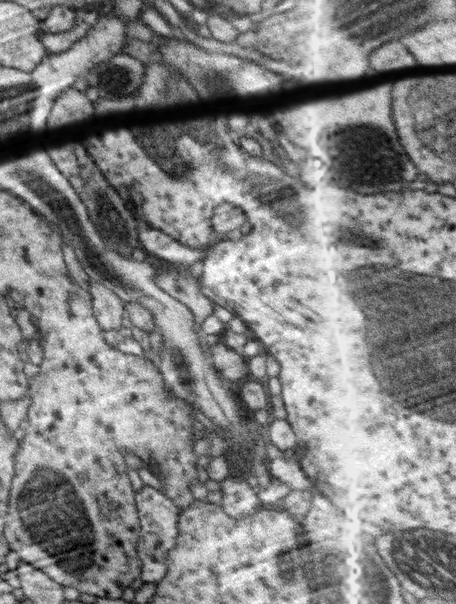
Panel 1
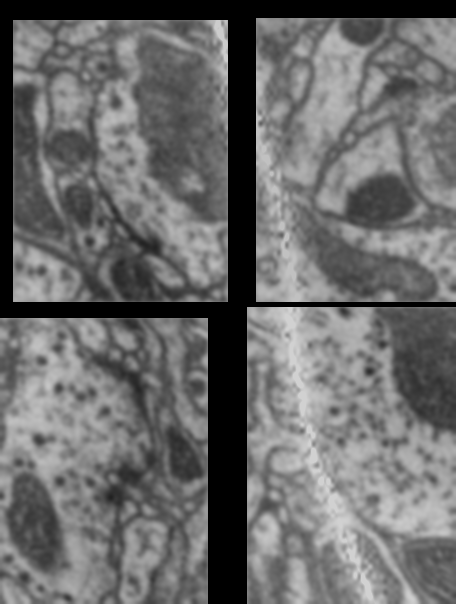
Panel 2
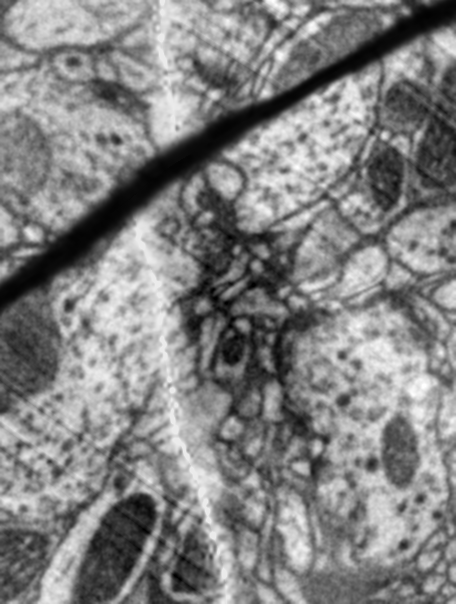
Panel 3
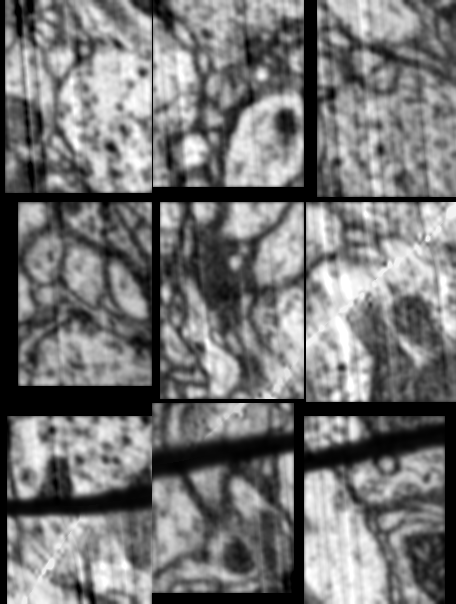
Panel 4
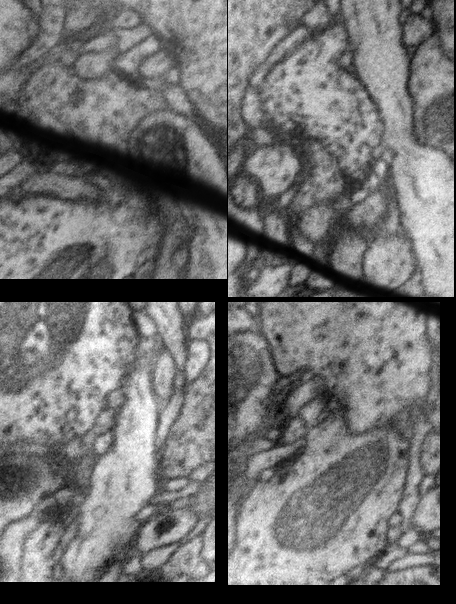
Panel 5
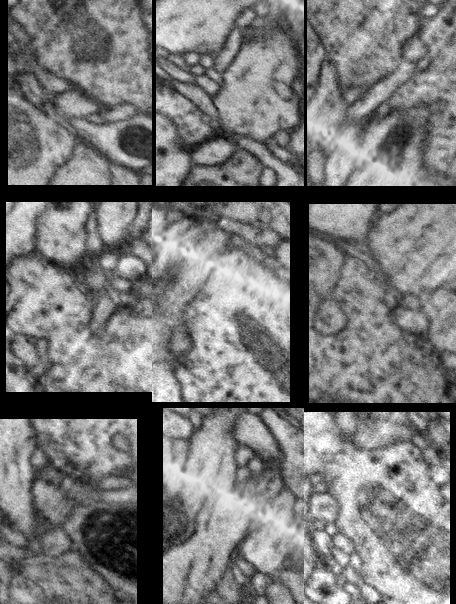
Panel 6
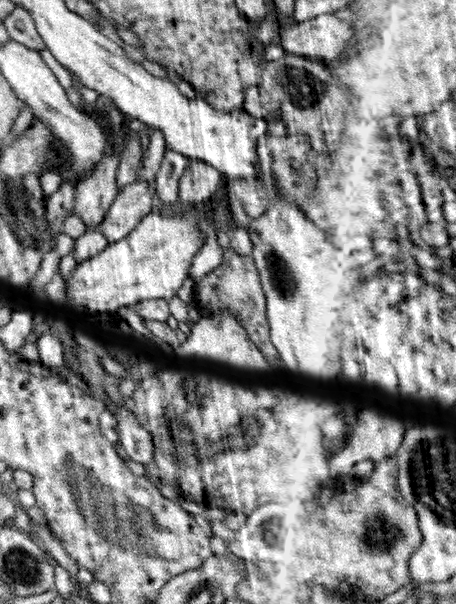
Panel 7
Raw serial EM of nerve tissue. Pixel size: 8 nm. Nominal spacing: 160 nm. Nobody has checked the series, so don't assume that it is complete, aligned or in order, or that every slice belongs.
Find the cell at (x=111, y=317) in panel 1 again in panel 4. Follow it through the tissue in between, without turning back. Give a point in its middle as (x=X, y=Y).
(x=83, y=269)

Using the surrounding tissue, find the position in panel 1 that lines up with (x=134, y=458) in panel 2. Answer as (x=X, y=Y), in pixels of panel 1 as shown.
(x=150, y=434)

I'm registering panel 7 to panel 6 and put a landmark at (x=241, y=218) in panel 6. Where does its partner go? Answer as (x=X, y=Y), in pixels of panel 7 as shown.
(x=418, y=227)

